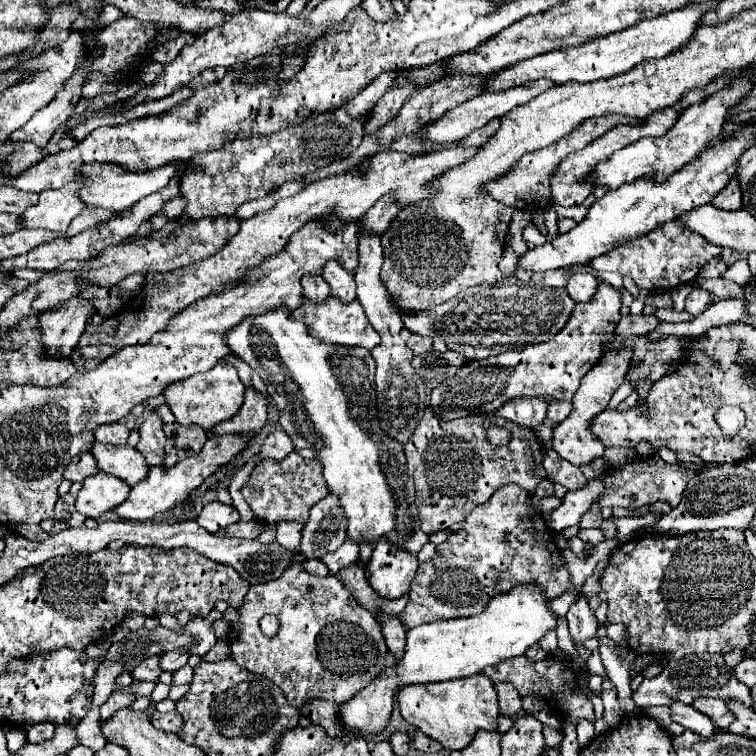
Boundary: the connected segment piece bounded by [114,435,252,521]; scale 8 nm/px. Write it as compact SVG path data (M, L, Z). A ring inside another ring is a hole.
M210 435L198 455L182 459L180 463L176 463L172 467L164 467L164 465L150 467L148 477L142 483L138 483L136 487L132 487L130 497L122 505L118 505L114 511L120 517L130 519L130 521L150 521L154 517L160 517L160 515L172 511L172 507L180 505L192 489L200 487L200 483L204 483L204 479L208 479L208 475L214 475L216 467L228 465L232 457L242 453L248 447L250 439L252 439L250 435L222 435L222 437Z

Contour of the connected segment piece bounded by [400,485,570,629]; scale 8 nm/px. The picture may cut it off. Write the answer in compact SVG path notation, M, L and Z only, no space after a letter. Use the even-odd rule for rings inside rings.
M504 485L492 495L488 503L474 507L462 529L458 529L444 543L440 543L436 547L436 555L418 567L418 573L414 575L410 585L408 605L404 607L404 613L400 613L400 621L406 629L412 629L438 619L470 617L484 611L488 599L508 593L520 583L532 583L536 587L542 587L544 595L548 595L548 599L552 601L568 591L568 577L568 565L554 543L552 531L548 529L544 515L532 507L530 493L524 491L520 485Z

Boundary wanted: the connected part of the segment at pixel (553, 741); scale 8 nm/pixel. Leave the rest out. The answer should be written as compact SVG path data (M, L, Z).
M543 725L543 735L546 740L546 747L558 747L564 739L564 733L560 729L552 729L548 725Z

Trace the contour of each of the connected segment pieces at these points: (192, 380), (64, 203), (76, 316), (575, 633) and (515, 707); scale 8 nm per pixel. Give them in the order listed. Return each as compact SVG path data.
M223 359L208 373L192 375L188 379L168 385L164 397L180 425L198 425L208 433L212 431L212 427L216 427L216 423L222 423L226 419L232 419L232 415L236 415L236 411L242 407L244 401L244 389L246 387L242 385L234 365Z
M70 183L60 189L42 191L38 203L22 213L22 225L26 229L48 229L54 233L64 233L70 221L84 209L78 199L80 187L80 183Z
M74 297L56 311L46 311L38 317L42 333L42 349L46 357L64 359L70 357L78 345L78 339L86 327L86 321L94 315L90 301Z
M580 595L580 597L572 603L572 607L570 607L566 619L568 619L570 635L572 635L572 639L574 639L576 645L582 645L586 639L596 637L598 621L596 621L596 617L594 617L594 611L592 611L590 605L588 605L588 597L586 597L586 595Z
M496 683L496 693L500 701L500 713L506 717L514 717L522 709L522 699L512 683Z

